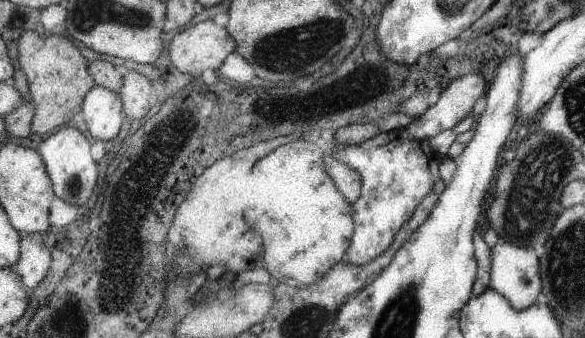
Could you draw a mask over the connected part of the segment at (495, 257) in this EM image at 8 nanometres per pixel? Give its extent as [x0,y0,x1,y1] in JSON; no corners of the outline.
[491,242,543,310]

